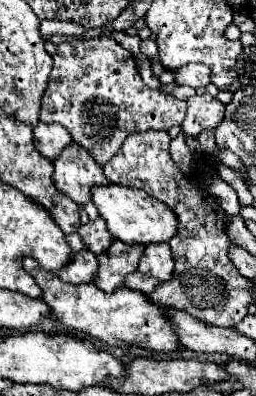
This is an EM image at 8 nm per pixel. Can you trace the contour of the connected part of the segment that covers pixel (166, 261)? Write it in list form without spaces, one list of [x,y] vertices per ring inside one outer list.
[[[155,244],[145,246],[145,254],[141,256],[141,262],[139,262],[141,274],[153,276],[165,282],[165,280],[171,280],[173,270],[175,270],[175,260],[173,260],[169,244],[167,246],[155,246]]]

